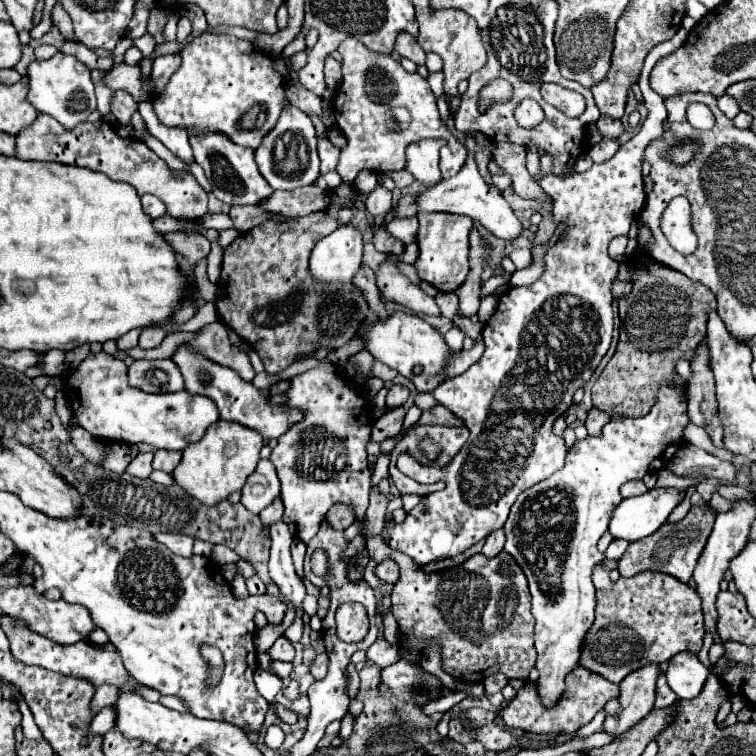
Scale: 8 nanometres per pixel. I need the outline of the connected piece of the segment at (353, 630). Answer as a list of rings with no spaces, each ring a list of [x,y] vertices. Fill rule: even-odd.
[[[345,603],[337,609],[337,637],[343,641],[361,641],[369,629],[369,619],[361,603]]]

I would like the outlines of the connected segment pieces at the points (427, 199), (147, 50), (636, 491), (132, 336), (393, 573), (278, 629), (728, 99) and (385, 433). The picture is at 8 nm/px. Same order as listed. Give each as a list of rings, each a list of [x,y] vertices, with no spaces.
[[[469,153],[467,163],[463,165],[463,169],[457,175],[443,179],[441,183],[419,193],[415,203],[417,203],[419,211],[447,211],[447,213],[467,215],[475,221],[481,221],[495,237],[501,237],[501,239],[515,239],[523,229],[519,219],[515,217],[513,209],[509,207],[509,203],[503,199],[501,191],[495,185],[487,185],[485,179],[479,175],[473,153]]]
[[[145,33],[143,37],[139,37],[139,39],[135,39],[133,41],[133,45],[147,57],[147,55],[151,55],[151,51],[153,51],[153,47],[155,47],[155,41],[153,41],[153,37],[149,35],[149,33]]]
[[[629,481],[629,483],[625,483],[625,485],[621,487],[621,495],[623,495],[623,499],[633,497],[633,495],[641,495],[641,493],[645,493],[645,485],[643,485],[643,481]]]
[[[133,329],[133,331],[129,331],[127,335],[123,335],[121,339],[117,339],[117,347],[121,349],[121,351],[129,351],[129,349],[133,349],[135,345],[137,345],[137,339],[139,339],[139,333],[141,333],[143,329]]]
[[[385,559],[377,565],[377,575],[387,583],[395,583],[399,579],[399,565],[393,559]]]
[[[289,602],[288,605],[288,611],[281,625],[267,625],[254,634],[253,642],[257,653],[268,652],[273,643],[283,635],[285,630],[293,623],[296,610],[292,603]]]
[[[723,95],[723,97],[719,97],[719,99],[717,99],[717,103],[719,103],[719,109],[721,109],[721,111],[725,111],[725,115],[727,115],[729,119],[733,119],[733,117],[739,113],[737,101],[735,101],[731,95]]]
[[[397,407],[397,409],[391,409],[387,411],[383,417],[379,417],[375,423],[373,423],[373,433],[371,433],[371,441],[375,443],[381,443],[383,439],[387,437],[393,437],[401,431],[401,423],[405,419],[405,409],[403,407]]]

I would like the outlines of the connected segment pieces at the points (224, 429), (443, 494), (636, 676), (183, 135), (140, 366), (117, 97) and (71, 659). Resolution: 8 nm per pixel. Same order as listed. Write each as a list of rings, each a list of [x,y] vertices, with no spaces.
[[[219,419],[213,427],[207,429],[203,439],[197,443],[189,443],[183,449],[183,459],[173,471],[175,485],[179,485],[189,497],[197,499],[199,503],[213,505],[227,499],[233,491],[241,491],[245,479],[251,475],[259,461],[259,449],[263,447],[263,437],[249,429],[241,427],[239,423],[229,423]]]
[[[679,29],[669,41],[659,43],[645,57],[645,63],[639,75],[639,87],[643,93],[643,103],[649,113],[639,133],[633,139],[621,145],[619,151],[611,159],[603,163],[595,163],[585,173],[563,175],[563,177],[547,175],[539,183],[543,191],[555,199],[555,205],[553,205],[555,221],[575,221],[575,225],[565,229],[565,237],[559,239],[547,251],[545,273],[539,281],[525,287],[511,287],[509,291],[499,295],[497,311],[483,327],[485,351],[481,359],[473,363],[465,373],[445,380],[433,391],[435,399],[440,404],[445,405],[459,419],[465,421],[465,425],[471,431],[469,441],[441,469],[431,466],[434,464],[422,465],[409,453],[401,453],[397,457],[397,468],[408,477],[425,484],[438,481],[445,483],[444,490],[435,492],[435,495],[423,497],[421,503],[407,513],[407,519],[395,525],[391,531],[389,547],[413,557],[419,565],[457,555],[465,551],[467,547],[475,545],[477,541],[481,541],[483,537],[487,537],[491,531],[501,529],[517,495],[525,491],[525,487],[531,487],[547,479],[549,475],[553,475],[557,469],[563,467],[567,447],[561,437],[553,435],[551,427],[553,427],[553,421],[571,407],[573,393],[591,379],[601,357],[609,349],[611,331],[613,331],[611,283],[617,275],[619,263],[609,257],[607,247],[617,235],[629,235],[631,221],[641,213],[641,207],[645,203],[645,191],[643,191],[643,179],[641,179],[641,163],[643,163],[645,147],[653,139],[665,133],[667,109],[665,109],[663,97],[657,95],[649,87],[649,73],[661,57],[679,49],[685,43],[685,39],[687,39],[687,31]]]
[[[649,665],[649,667],[641,667],[641,671],[629,673],[619,683],[621,711],[605,719],[603,729],[607,733],[621,735],[633,725],[637,725],[645,715],[649,715],[649,711],[653,711],[657,677],[659,677],[659,665]]]
[[[147,97],[143,101],[139,101],[139,113],[147,123],[147,129],[153,137],[157,137],[169,151],[173,151],[185,165],[195,163],[193,159],[193,151],[191,145],[187,141],[187,131],[181,131],[181,127],[165,127],[161,125],[161,121],[157,119],[155,111],[153,111],[153,99]]]
[[[171,359],[133,361],[129,367],[129,385],[145,393],[175,393],[183,389],[179,367]]]
[[[115,91],[113,93],[113,97],[111,97],[111,113],[117,117],[119,123],[127,125],[135,111],[137,111],[137,103],[127,91]]]
[[[1,615],[1,629],[9,637],[13,659],[17,659],[19,663],[39,665],[39,667],[45,667],[49,671],[59,671],[59,673],[65,673],[65,675],[73,675],[77,679],[89,681],[93,687],[99,687],[99,685],[105,685],[105,683],[115,685],[115,687],[135,683],[137,687],[143,687],[141,683],[137,683],[129,675],[129,671],[125,671],[125,665],[121,663],[121,655],[117,655],[117,651],[97,649],[97,647],[89,645],[87,641],[79,641],[79,643],[73,643],[73,645],[53,643],[51,639],[45,639],[43,635],[37,635],[37,633],[33,633],[29,629],[15,629],[7,615]]]

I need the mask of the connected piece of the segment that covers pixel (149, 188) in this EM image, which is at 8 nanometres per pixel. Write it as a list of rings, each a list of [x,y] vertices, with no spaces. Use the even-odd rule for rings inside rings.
[[[39,113],[37,119],[29,127],[25,127],[25,131],[15,135],[15,139],[17,139],[15,157],[19,159],[57,161],[65,165],[79,165],[93,171],[101,171],[115,181],[125,181],[133,185],[139,197],[145,193],[159,197],[167,207],[167,215],[171,217],[199,219],[207,213],[207,193],[201,189],[201,185],[195,181],[193,175],[187,173],[183,179],[173,179],[165,161],[157,153],[153,153],[143,141],[131,137],[121,139],[115,133],[115,129],[103,119],[95,123],[85,121],[79,123],[75,129],[65,129],[53,117]]]

